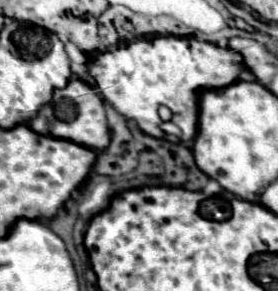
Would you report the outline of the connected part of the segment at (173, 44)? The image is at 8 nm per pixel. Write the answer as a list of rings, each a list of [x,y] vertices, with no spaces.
[[[148,37],[136,39],[126,47],[98,53],[92,59],[90,75],[94,77],[102,97],[126,119],[134,119],[144,133],[166,139],[158,115],[158,107],[166,105],[174,113],[172,123],[182,129],[178,141],[192,141],[198,133],[200,93],[236,83],[242,69],[242,55],[232,49],[222,49],[214,43],[198,41],[196,37]]]

